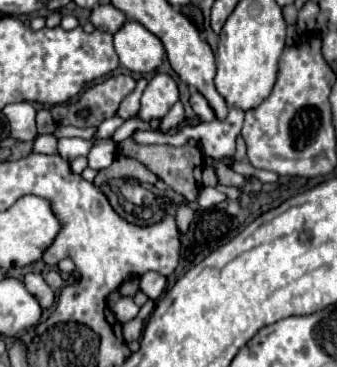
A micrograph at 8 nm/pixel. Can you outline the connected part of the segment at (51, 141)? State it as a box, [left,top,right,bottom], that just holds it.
[33,134,57,154]

